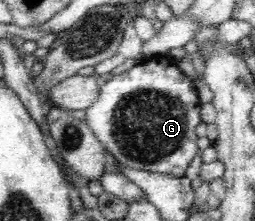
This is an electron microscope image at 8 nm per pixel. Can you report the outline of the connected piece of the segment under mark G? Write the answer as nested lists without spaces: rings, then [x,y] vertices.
[[[168,54],[146,58],[131,69],[115,75],[100,86],[98,99],[86,108],[85,122],[101,146],[113,154],[119,168],[123,170],[146,171],[185,177],[191,160],[195,158],[199,146],[195,128],[201,124],[201,100],[197,87],[185,73],[179,69],[177,62]]]

